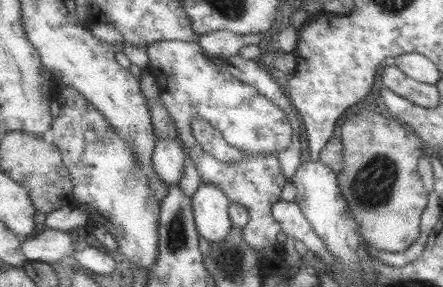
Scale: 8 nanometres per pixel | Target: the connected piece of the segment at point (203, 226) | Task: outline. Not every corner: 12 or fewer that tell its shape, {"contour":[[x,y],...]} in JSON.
{"contour":[[203,182],[193,194],[196,224],[209,243],[235,228],[231,198]]}

